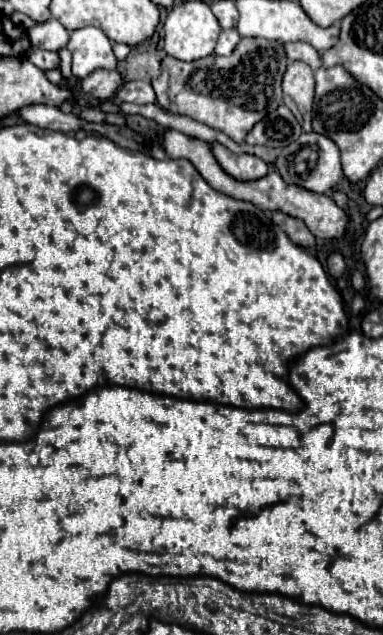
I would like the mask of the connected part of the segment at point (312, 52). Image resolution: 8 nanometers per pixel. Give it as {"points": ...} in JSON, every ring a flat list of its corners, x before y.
{"points":[[307,42,285,44,285,50,287,50,287,60,291,60,291,62,301,60,301,62,309,64,311,70,317,70,321,66,321,54]]}

